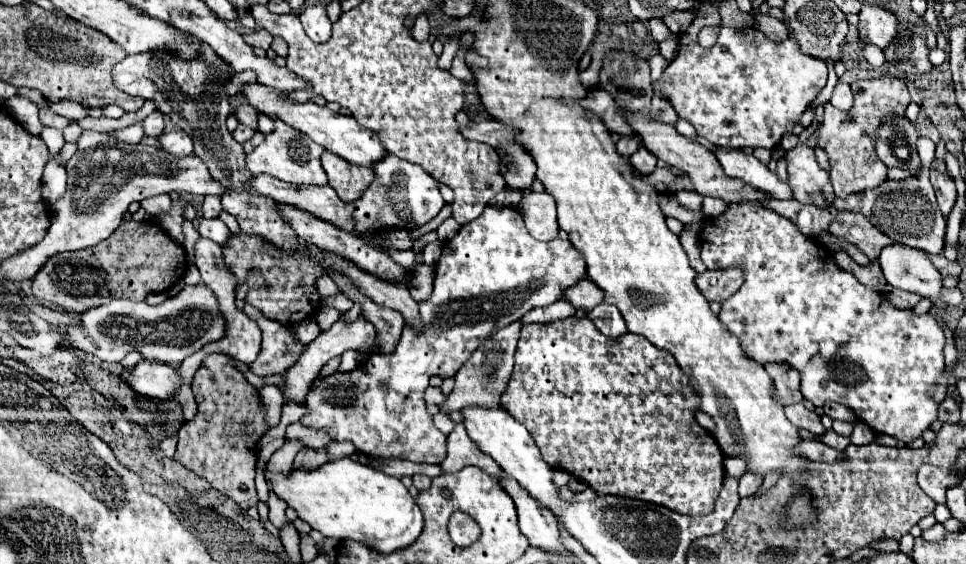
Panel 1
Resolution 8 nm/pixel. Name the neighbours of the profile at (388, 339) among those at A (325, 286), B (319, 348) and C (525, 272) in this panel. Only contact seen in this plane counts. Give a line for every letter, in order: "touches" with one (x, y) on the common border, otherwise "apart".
A: touches (335, 283)
B: touches (373, 327)
C: touches (396, 345)

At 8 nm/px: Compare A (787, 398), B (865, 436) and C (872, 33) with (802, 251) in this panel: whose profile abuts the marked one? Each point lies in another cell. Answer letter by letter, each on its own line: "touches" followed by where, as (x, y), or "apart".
A: touches (792, 368)
B: touches (868, 426)
C: apart

